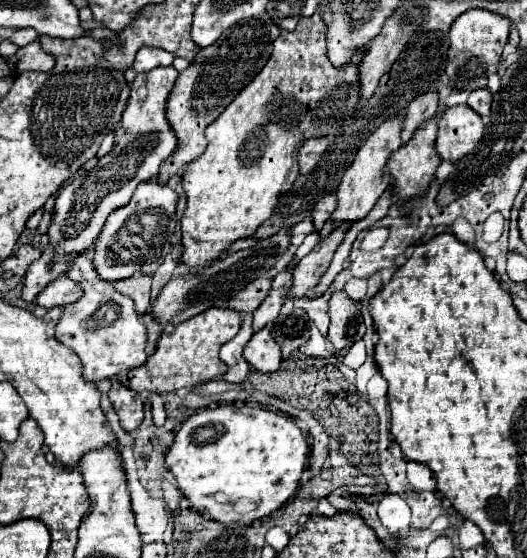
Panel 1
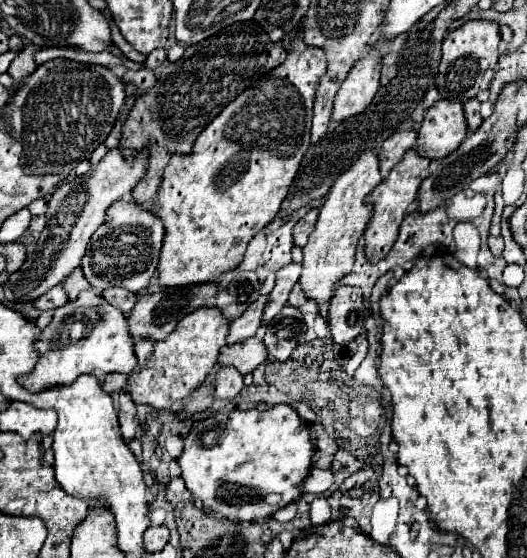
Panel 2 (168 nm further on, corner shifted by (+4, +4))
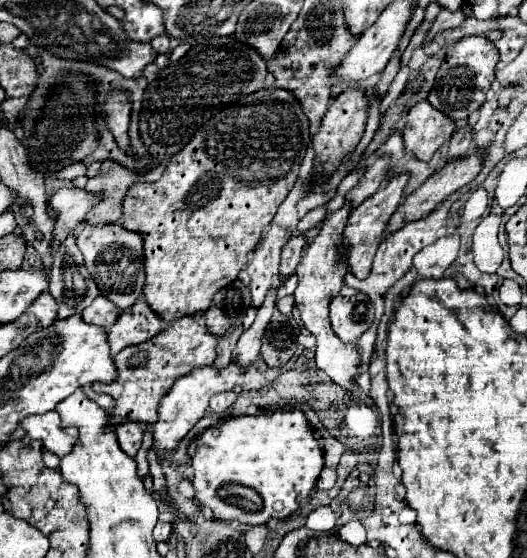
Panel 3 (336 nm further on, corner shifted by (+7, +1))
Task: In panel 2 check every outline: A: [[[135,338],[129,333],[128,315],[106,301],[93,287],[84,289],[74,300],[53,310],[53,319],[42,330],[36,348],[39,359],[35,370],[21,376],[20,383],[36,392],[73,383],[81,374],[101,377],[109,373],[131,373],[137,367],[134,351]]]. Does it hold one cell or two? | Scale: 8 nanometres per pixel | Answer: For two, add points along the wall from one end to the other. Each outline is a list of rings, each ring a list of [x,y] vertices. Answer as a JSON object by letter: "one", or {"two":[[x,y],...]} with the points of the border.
{"A":"one"}

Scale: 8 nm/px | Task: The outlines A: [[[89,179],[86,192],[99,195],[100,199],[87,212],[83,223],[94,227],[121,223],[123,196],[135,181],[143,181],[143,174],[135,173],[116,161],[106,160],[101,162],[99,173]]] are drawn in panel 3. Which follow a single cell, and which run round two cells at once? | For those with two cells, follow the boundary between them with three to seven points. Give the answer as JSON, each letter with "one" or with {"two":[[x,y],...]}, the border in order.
{"A":"one"}

